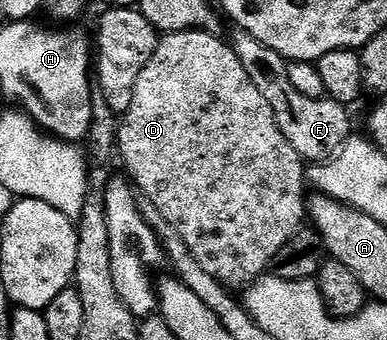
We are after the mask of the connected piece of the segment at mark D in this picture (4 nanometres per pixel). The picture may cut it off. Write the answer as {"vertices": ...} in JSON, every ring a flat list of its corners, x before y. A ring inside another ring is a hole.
{"vertices":[[171,32,162,35,157,41,157,49,151,58,151,62,147,62,147,66,143,66,143,74,139,74,139,82,135,82,135,98,131,98,131,106,120,117,119,127,117,130,117,151,119,160,125,163,125,168,129,171,128,179,135,185,136,191,140,193,146,200,150,200,155,206,155,210,159,210,159,214,163,214,163,218,167,218,167,222,179,234,179,238,183,238,183,242,187,242,187,250,191,250,191,254,195,258,195,262,199,262,199,266,203,266,203,270,207,270,207,274,211,274,219,281,220,284,232,286,232,284,241,284,240,286,248,286,254,280,260,280,262,276,270,271,273,259,279,254,279,250,283,250,283,246,287,246,287,242,291,242,291,238,295,233,302,231,303,225,307,220,307,164,301,159,299,154,295,154,291,142,287,142,287,138,283,138,283,130,279,130,279,122,275,122,275,114,271,114,271,106,267,106,267,98,263,98,263,94,259,94,259,90,255,87,255,82,251,82,251,78,247,75,247,70,243,70,243,62,239,62,239,58,235,54,232,43,221,41,220,35,212,32]]}

